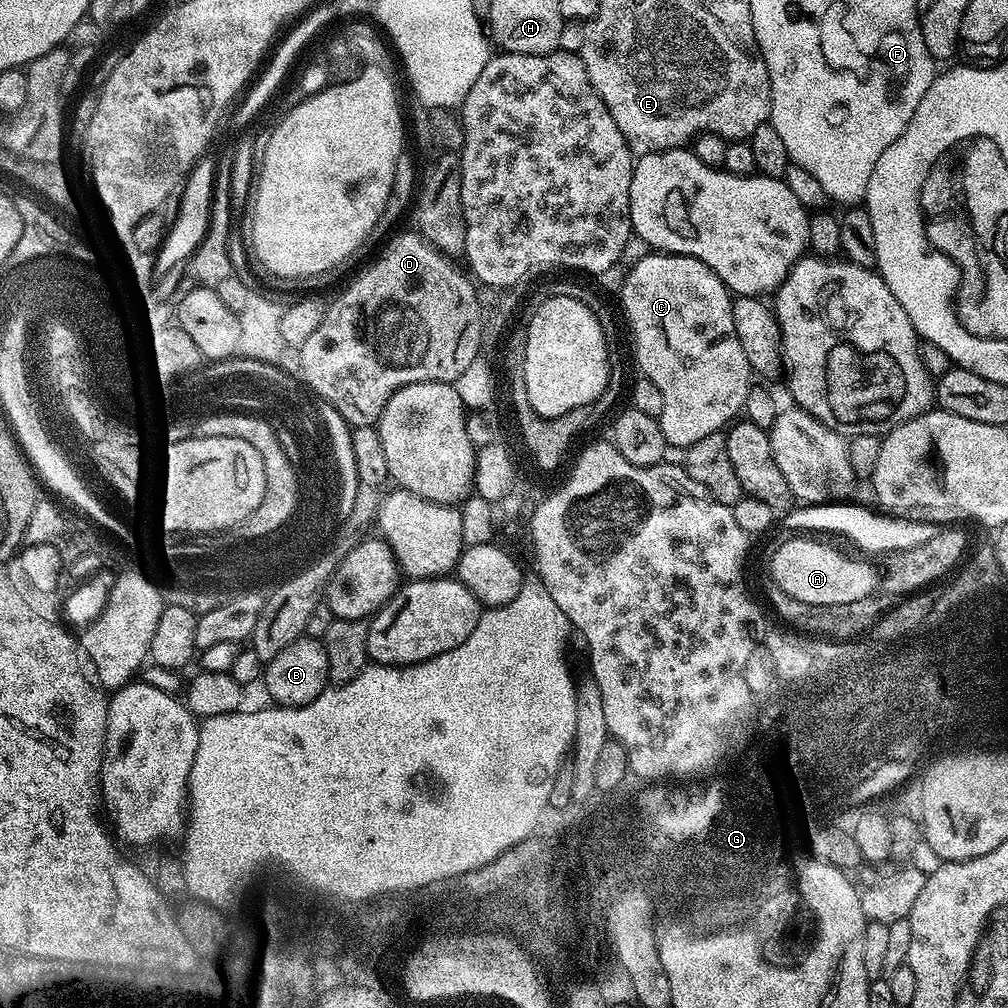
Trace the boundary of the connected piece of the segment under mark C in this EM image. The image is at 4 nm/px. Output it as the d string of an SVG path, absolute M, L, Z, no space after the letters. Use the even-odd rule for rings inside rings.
M648 255L652 256L642 257L629 270L620 288L620 300L624 303L622 316L627 327L632 327L632 344L636 347L639 371L662 390L664 405L658 418L662 434L669 446L683 450L706 438L706 434L727 429L741 415L754 373L734 330L733 293L728 291L722 278L693 256Z

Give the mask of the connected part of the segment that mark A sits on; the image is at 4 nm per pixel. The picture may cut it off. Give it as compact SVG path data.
M804 538L808 540L788 540L772 556L772 578L771 583L781 587L786 594L800 602L810 604L840 604L858 602L859 599L871 597L882 584L881 573L876 573L876 568L871 564L871 559L861 558L859 555L847 556L828 544L823 544L820 538Z

